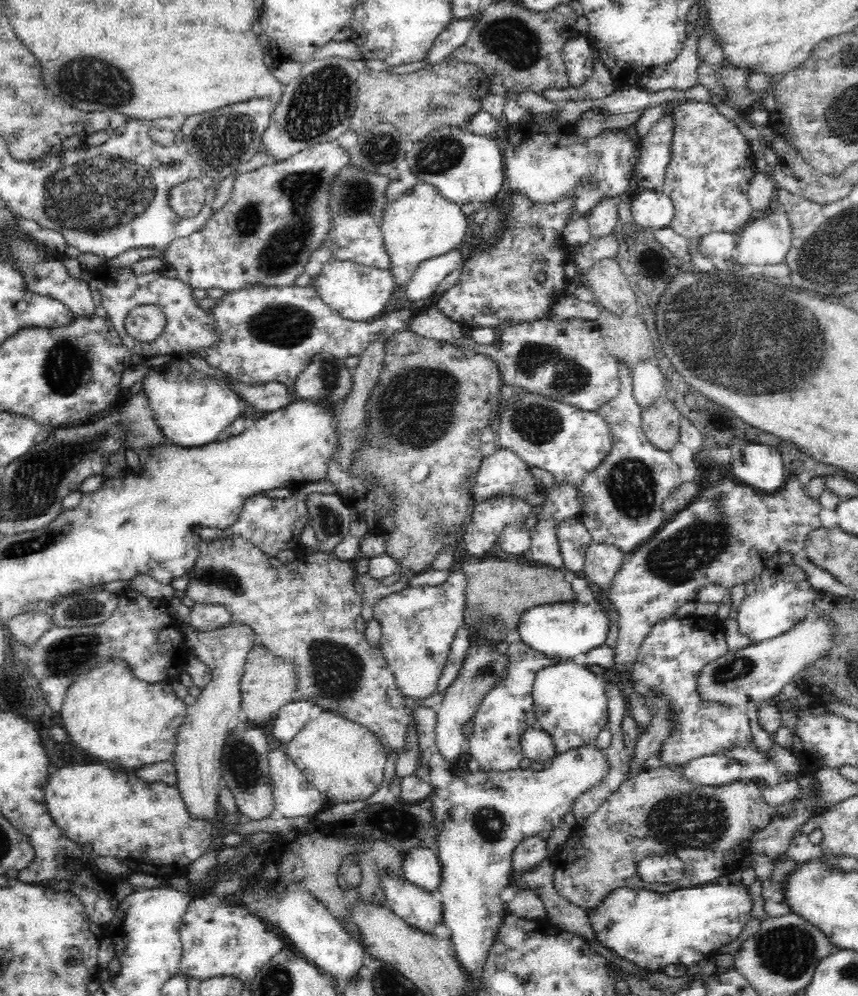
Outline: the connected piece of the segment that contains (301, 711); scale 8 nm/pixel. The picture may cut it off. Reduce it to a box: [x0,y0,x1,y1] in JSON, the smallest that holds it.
[272,700,313,744]

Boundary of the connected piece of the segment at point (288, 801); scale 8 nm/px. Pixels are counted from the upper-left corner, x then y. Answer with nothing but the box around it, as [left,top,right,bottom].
[268,750,326,818]

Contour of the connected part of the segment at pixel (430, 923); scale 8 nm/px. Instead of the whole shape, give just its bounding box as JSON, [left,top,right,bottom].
[380,871,443,934]

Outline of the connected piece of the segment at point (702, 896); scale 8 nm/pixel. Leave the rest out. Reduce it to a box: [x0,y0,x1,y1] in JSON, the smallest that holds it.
[587,877,752,972]

